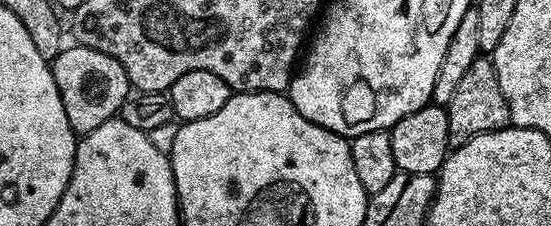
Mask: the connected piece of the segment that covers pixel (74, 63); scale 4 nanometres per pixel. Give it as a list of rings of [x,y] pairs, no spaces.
[[[77,45],[63,46],[62,51],[50,63],[56,89],[60,89],[60,101],[64,101],[64,113],[68,113],[68,125],[79,136],[95,131],[104,121],[115,118],[121,112],[124,101],[132,88],[124,65],[100,49],[88,49]]]

